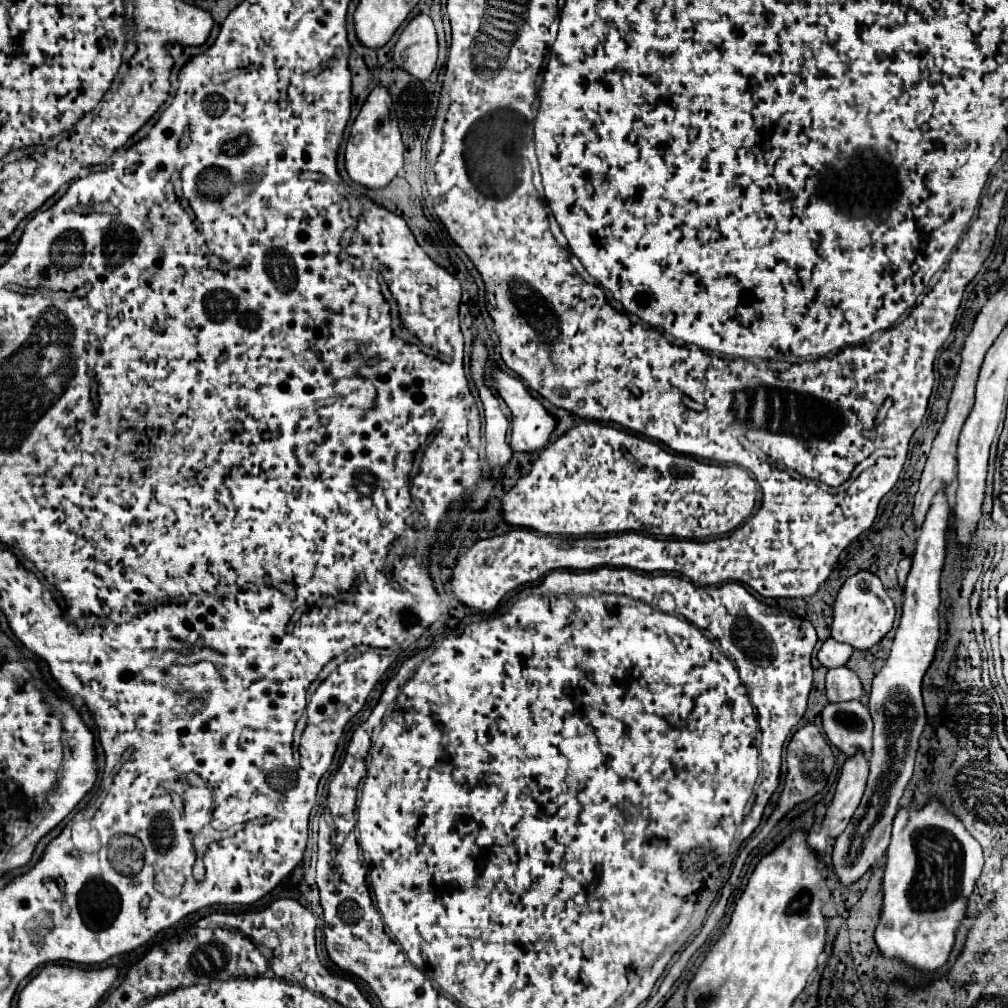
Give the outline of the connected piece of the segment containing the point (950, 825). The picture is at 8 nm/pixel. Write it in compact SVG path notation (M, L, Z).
M931 800L923 810L907 812L899 810L893 822L893 836L887 850L887 868L883 878L883 912L881 924L875 930L875 940L883 956L903 960L915 968L933 972L949 960L949 952L955 942L955 930L965 916L969 894L973 884L981 874L983 850L981 844L965 832L965 826L951 814L943 812L935 800Z

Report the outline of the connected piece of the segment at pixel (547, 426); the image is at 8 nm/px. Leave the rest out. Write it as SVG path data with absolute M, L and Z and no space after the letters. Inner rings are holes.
M493 370L491 378L493 378L493 388L497 390L497 396L503 398L511 410L511 448L515 452L531 452L547 446L549 436L555 428L555 420L547 414L543 404L529 394L529 390L523 386L519 378L509 376L503 370Z

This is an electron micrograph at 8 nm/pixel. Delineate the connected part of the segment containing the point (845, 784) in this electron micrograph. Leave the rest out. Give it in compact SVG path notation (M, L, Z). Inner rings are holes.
M857 752L855 756L847 758L841 778L837 782L837 790L835 790L835 798L831 802L831 806L827 808L823 826L829 828L829 836L837 838L839 834L843 834L843 830L847 828L853 812L857 810L863 790L865 790L865 782L867 782L867 758L863 752Z

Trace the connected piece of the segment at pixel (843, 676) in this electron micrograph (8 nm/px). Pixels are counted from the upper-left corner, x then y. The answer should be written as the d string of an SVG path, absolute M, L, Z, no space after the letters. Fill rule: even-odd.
M847 666L833 668L827 672L827 698L829 702L847 702L847 700L859 700L863 694L861 682L853 670Z

